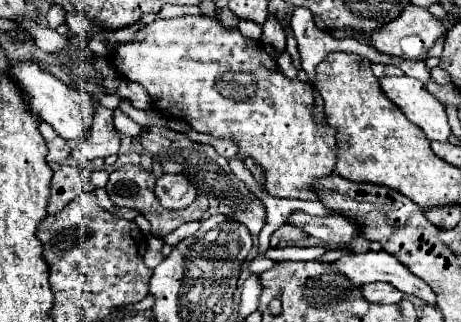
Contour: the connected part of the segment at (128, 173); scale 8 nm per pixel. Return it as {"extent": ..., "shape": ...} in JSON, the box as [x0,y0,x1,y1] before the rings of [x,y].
{"extent":[106,165,208,237],"shape":[[[122,165],[120,169],[116,169],[114,173],[110,173],[110,181],[106,185],[106,191],[112,199],[112,203],[116,207],[130,207],[130,209],[136,209],[138,213],[142,213],[150,225],[152,225],[152,233],[156,237],[164,237],[168,233],[172,233],[174,229],[178,229],[182,223],[188,223],[188,221],[200,221],[208,209],[208,205],[200,205],[200,203],[192,203],[190,207],[186,209],[178,209],[178,211],[170,211],[166,207],[162,207],[154,195],[154,183],[156,183],[156,177],[152,171],[144,169],[142,165]]]}

